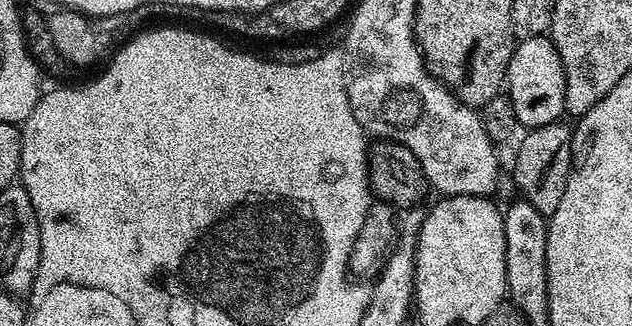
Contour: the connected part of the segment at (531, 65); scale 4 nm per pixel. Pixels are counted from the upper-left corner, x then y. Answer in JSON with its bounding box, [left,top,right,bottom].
[506,34,566,129]

